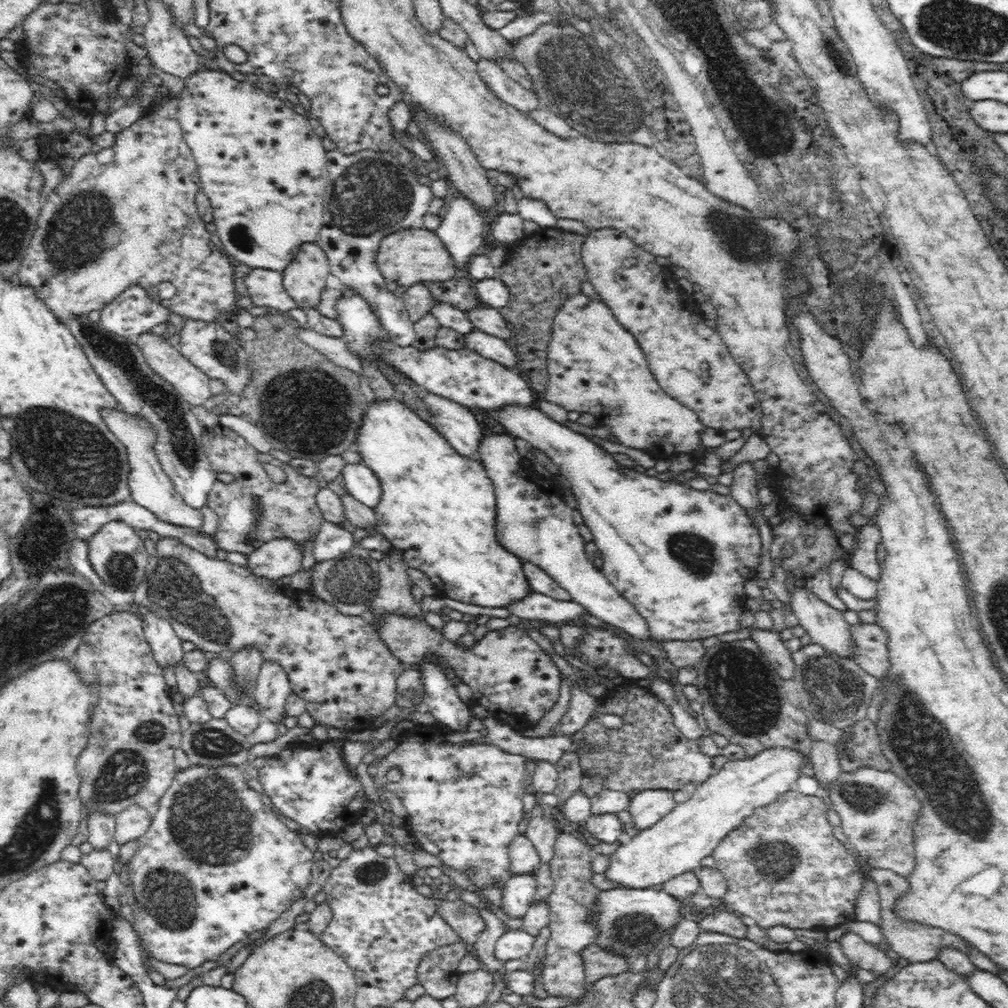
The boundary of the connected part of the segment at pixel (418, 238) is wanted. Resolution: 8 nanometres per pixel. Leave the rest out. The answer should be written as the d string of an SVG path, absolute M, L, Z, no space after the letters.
M405 229L386 236L380 244L376 255L377 268L383 278L394 280L400 286L411 286L426 281L444 282L464 273L455 266L442 240L434 231L423 229Z

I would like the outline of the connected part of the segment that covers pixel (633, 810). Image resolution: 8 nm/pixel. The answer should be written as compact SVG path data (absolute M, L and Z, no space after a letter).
M649 789L631 797L627 811L632 819L632 828L637 832L646 830L658 823L675 807L674 791Z

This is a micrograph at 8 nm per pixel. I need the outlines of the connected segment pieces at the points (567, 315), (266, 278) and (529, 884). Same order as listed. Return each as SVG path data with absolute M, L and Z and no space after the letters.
M578 292L569 295L552 320L550 342L545 361L549 376L543 396L567 411L616 416L619 443L641 452L666 452L668 444L676 453L697 454L705 451L700 444L704 426L696 412L663 391L650 372L648 361L635 336L625 329L611 309L601 301Z
M253 268L245 277L254 307L264 307L269 311L289 312L298 308L296 301L284 288L282 272L268 268Z
M536 874L511 876L502 888L500 909L510 919L522 919L535 902Z

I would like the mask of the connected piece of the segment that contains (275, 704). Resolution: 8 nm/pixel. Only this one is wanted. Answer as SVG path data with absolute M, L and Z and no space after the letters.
M276 660L262 663L253 692L260 705L259 714L262 720L283 722L281 719L285 714L285 703L290 693L293 693L293 690L288 673L280 668L280 664L276 664Z

